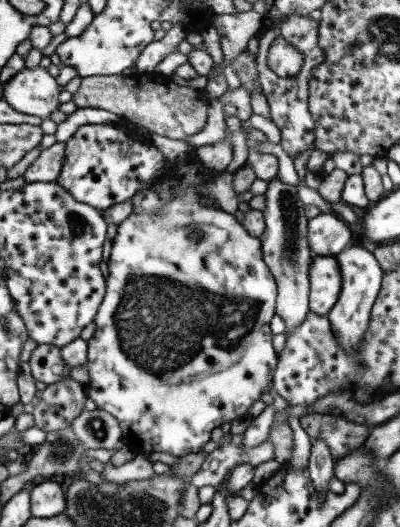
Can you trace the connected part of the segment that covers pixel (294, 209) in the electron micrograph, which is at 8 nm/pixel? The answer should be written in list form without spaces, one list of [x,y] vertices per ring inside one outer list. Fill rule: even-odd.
[[[278,178],[267,183],[263,193],[265,208],[263,213],[264,229],[258,236],[263,262],[273,275],[276,284],[275,312],[285,324],[284,334],[293,332],[297,324],[303,322],[308,310],[309,264],[313,254],[307,244],[306,224],[308,218],[304,215],[304,205],[297,198],[295,186],[282,184]]]

